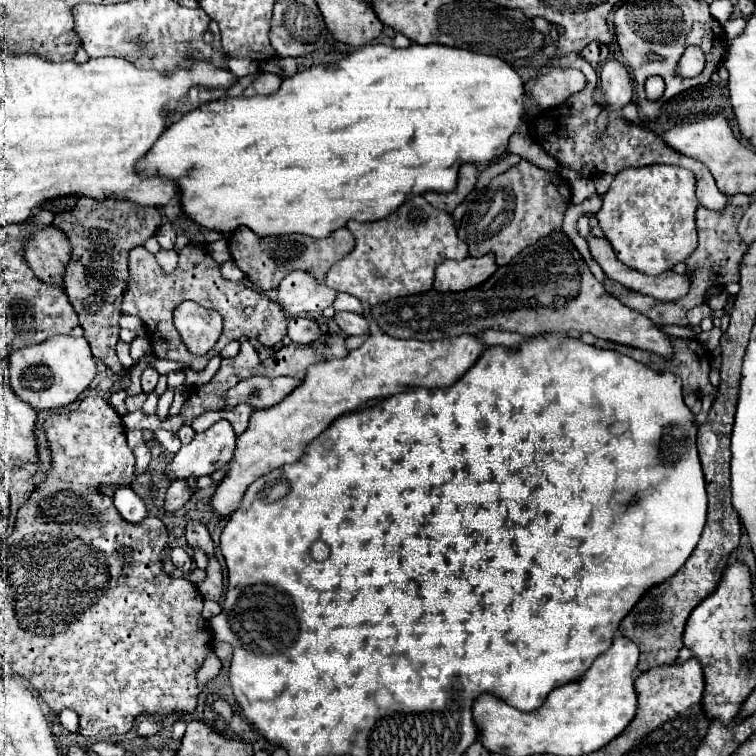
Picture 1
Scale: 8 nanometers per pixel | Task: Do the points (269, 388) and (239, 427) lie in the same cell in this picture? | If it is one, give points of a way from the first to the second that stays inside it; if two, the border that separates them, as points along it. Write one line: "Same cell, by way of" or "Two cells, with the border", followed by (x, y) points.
Two cells, with the border (226, 408), (231, 409), (239, 404), (248, 404), (249, 406), (251, 406), (251, 408), (253, 408), (253, 410)

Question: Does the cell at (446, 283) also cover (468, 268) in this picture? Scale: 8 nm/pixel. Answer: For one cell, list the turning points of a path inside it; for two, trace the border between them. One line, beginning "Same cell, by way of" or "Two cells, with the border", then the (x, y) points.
Same cell, by way of (447, 271)

